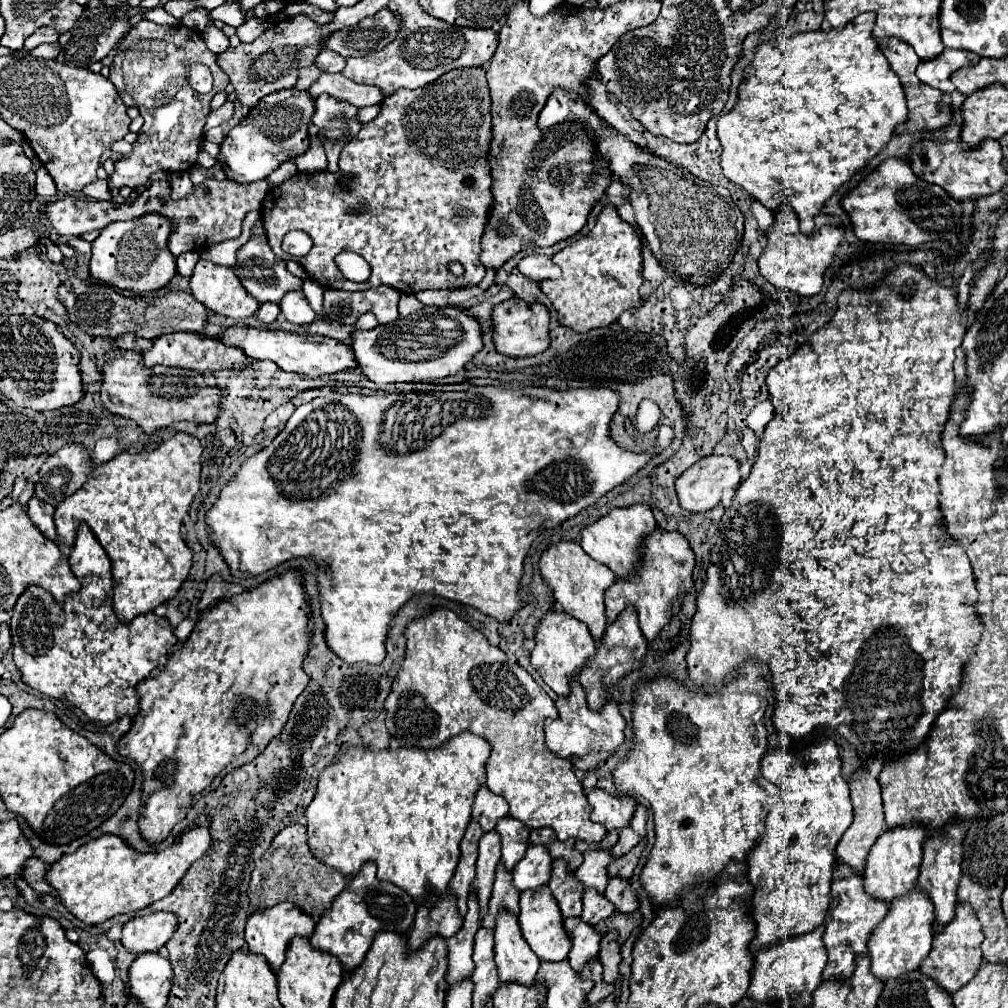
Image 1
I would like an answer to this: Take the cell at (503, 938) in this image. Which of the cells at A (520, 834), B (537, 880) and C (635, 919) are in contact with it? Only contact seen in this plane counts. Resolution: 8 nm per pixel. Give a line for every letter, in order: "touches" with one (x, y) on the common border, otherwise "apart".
A: apart
B: apart
C: apart

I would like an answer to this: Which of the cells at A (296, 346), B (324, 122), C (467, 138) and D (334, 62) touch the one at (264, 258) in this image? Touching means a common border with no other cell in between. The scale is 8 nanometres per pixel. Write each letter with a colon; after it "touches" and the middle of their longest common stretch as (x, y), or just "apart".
A: apart
B: apart
C: touches (269, 243)
D: apart

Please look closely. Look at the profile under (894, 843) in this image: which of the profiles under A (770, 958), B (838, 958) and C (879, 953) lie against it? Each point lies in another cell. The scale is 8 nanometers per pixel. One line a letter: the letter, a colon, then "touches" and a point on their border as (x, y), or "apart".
A: apart
B: touches (869, 893)
C: touches (903, 895)

